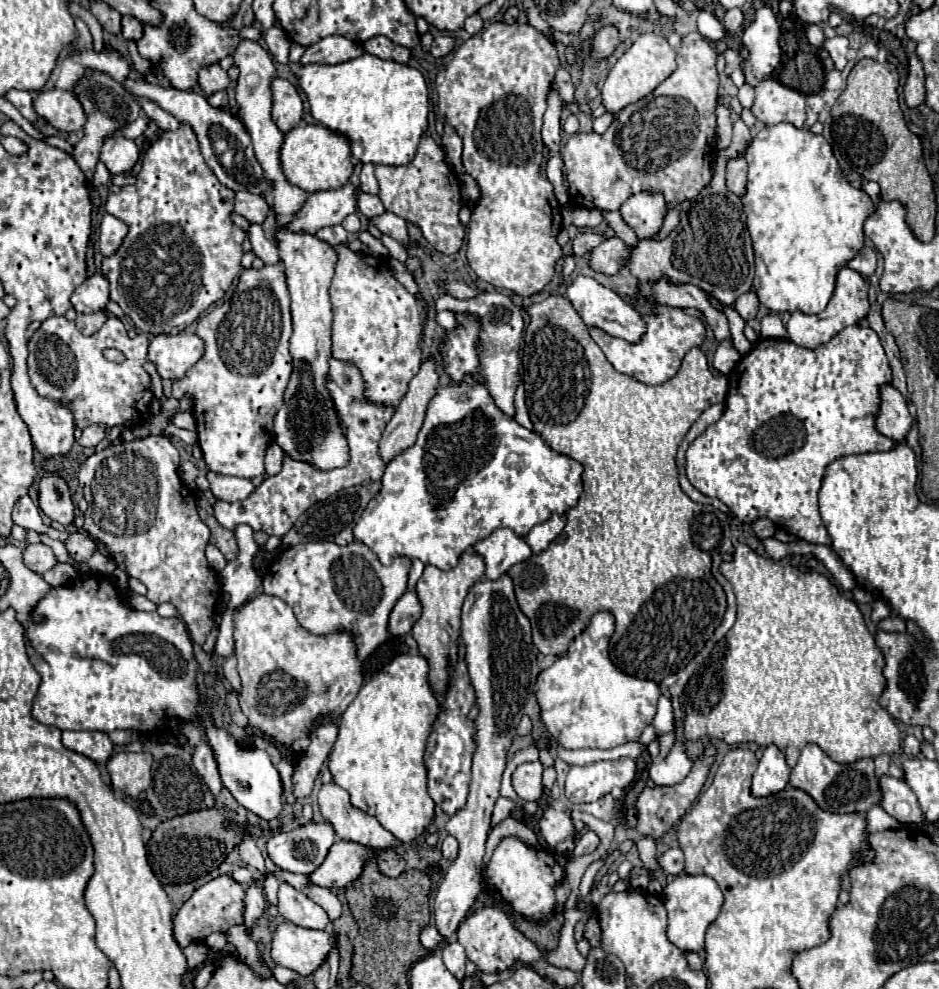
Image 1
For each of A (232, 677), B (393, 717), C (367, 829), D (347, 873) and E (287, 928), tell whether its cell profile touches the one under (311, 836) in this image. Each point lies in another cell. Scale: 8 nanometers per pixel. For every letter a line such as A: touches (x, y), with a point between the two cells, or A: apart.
A: apart
B: apart
C: touches (332, 827)
D: touches (324, 858)
E: apart

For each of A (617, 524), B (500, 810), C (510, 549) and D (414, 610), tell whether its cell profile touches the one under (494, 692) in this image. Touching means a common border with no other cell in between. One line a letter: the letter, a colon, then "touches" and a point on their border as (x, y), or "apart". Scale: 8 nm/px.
A: touches (522, 612)
B: touches (493, 808)
C: touches (495, 579)
D: apart

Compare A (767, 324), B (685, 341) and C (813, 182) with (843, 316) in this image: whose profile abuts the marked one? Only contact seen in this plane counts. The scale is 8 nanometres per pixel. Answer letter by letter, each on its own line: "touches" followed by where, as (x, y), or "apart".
A: touches (786, 329)
B: apart
C: touches (828, 300)

